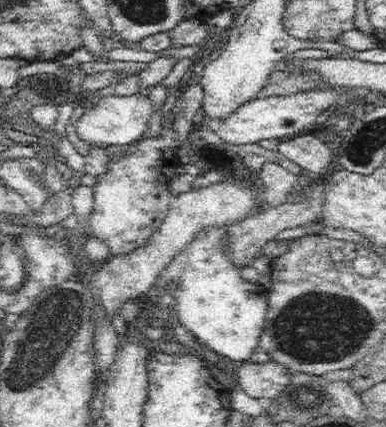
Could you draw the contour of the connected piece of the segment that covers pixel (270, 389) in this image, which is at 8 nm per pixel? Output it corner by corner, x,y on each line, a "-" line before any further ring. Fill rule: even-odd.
273,360
265,363
247,361
235,366
240,388
252,398
272,401
292,383
287,368

